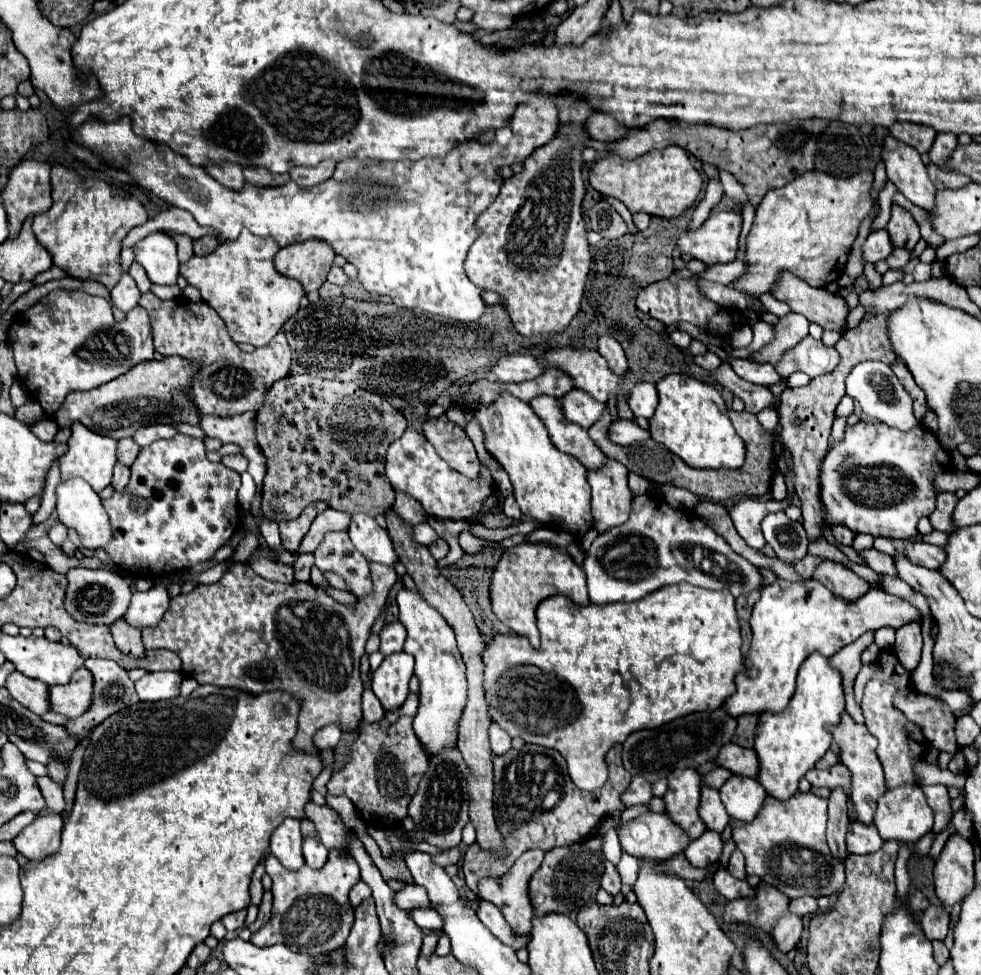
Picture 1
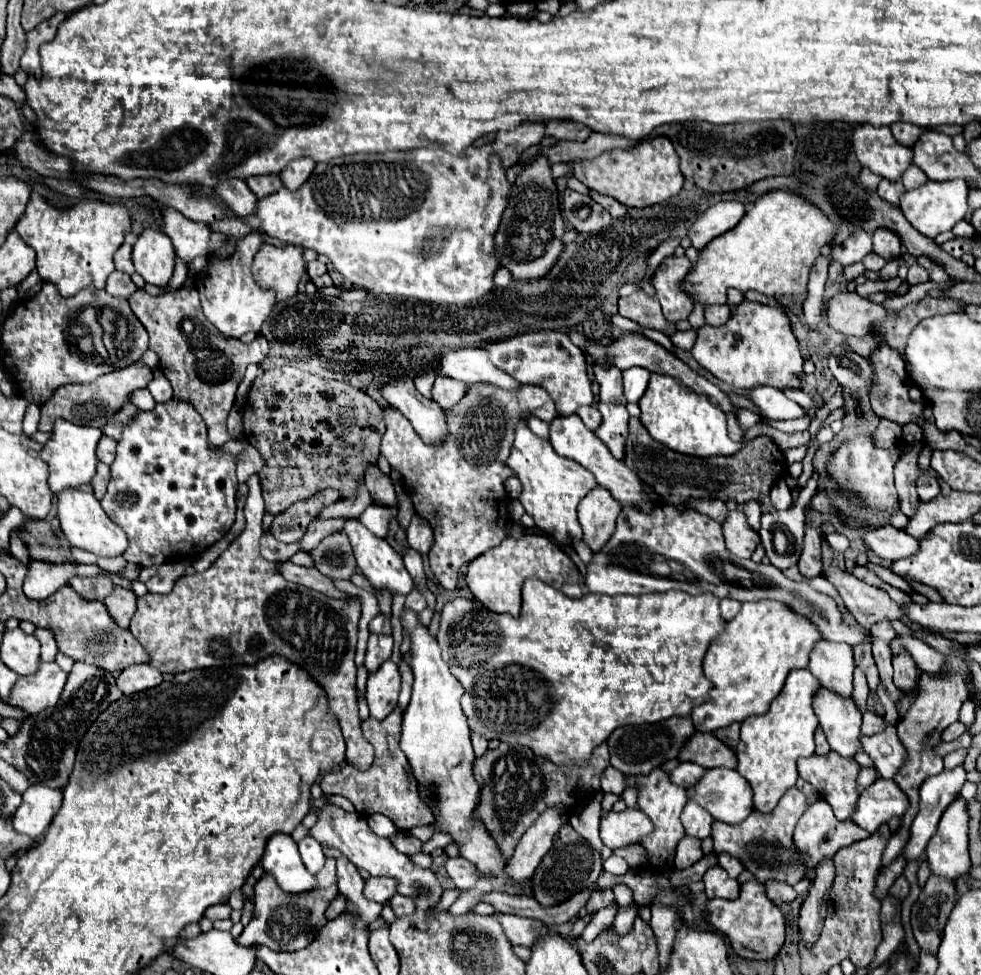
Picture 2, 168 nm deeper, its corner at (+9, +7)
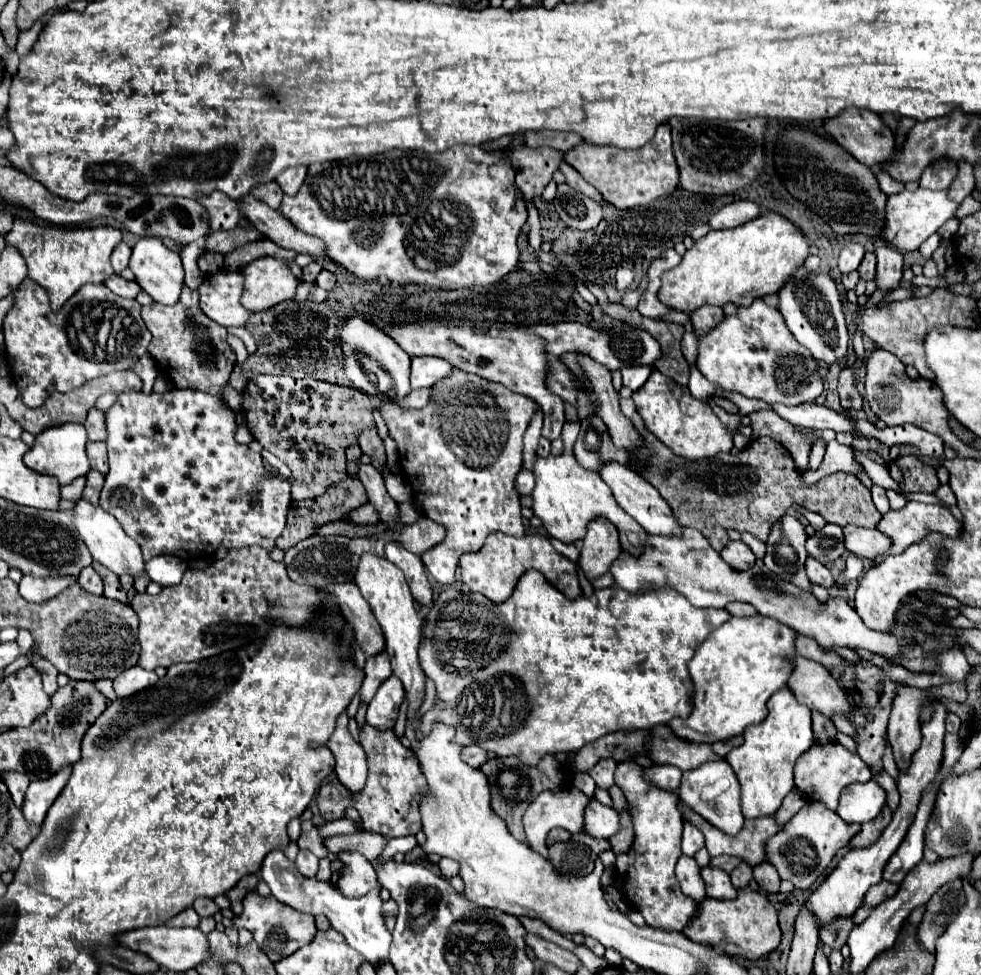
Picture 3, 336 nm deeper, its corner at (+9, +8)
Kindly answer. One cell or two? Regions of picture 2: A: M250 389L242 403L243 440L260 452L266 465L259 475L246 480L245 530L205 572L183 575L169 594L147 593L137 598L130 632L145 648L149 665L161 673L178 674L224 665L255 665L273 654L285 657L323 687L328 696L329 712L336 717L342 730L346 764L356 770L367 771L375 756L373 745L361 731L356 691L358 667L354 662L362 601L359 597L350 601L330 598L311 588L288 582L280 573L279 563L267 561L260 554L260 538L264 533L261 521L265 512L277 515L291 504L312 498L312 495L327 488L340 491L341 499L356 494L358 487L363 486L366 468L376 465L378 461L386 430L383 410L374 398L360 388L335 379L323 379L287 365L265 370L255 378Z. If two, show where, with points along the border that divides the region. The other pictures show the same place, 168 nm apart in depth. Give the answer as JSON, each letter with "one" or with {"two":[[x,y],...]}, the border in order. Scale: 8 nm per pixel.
{"A":{"two":[[258,475],[264,508],[267,511]]}}

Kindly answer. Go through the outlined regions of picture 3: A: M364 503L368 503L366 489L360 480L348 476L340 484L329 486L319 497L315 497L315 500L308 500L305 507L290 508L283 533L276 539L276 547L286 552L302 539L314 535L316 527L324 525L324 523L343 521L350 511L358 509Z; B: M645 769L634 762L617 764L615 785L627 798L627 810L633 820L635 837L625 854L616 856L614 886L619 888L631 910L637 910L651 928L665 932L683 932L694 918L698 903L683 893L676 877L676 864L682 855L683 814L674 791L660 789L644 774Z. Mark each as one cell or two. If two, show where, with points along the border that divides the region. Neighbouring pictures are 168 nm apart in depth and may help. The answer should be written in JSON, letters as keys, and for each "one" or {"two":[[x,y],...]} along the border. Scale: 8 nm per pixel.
{"A":"one","B":"one"}

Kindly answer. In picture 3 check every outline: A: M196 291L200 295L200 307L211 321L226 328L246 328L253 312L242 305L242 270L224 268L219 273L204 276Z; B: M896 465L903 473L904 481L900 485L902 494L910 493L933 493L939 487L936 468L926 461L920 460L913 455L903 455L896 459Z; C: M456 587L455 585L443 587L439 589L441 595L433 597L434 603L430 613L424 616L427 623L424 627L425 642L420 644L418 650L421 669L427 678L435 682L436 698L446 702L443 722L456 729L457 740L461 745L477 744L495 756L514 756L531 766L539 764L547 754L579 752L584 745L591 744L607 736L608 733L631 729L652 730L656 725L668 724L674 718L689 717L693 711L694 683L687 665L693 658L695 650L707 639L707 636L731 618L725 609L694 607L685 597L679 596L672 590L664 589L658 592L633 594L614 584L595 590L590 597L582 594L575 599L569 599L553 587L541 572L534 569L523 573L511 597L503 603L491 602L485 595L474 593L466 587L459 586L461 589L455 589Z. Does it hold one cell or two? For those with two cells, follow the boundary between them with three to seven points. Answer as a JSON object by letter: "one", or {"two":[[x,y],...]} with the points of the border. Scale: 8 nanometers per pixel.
{"A":"one","B":"one","C":"one"}

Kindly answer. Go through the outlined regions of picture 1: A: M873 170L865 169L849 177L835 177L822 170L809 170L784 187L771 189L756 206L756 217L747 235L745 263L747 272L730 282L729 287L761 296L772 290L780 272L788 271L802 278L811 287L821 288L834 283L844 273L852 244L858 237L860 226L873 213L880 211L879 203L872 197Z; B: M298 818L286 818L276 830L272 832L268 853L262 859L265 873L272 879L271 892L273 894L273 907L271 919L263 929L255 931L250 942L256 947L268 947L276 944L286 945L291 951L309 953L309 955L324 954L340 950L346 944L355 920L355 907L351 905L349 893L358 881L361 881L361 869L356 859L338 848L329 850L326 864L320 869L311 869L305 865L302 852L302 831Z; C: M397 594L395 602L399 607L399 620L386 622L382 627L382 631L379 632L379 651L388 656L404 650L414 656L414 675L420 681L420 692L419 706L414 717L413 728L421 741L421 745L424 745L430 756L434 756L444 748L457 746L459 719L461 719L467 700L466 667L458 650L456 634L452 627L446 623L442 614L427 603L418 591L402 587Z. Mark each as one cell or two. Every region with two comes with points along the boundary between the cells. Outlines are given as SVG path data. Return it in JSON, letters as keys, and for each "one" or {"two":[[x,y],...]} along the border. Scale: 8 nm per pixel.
{"A":"one","B":{"two":[[268,853],[273,855],[285,868],[296,869],[304,865]]},"C":{"two":[[398,620],[406,631],[403,649]]}}

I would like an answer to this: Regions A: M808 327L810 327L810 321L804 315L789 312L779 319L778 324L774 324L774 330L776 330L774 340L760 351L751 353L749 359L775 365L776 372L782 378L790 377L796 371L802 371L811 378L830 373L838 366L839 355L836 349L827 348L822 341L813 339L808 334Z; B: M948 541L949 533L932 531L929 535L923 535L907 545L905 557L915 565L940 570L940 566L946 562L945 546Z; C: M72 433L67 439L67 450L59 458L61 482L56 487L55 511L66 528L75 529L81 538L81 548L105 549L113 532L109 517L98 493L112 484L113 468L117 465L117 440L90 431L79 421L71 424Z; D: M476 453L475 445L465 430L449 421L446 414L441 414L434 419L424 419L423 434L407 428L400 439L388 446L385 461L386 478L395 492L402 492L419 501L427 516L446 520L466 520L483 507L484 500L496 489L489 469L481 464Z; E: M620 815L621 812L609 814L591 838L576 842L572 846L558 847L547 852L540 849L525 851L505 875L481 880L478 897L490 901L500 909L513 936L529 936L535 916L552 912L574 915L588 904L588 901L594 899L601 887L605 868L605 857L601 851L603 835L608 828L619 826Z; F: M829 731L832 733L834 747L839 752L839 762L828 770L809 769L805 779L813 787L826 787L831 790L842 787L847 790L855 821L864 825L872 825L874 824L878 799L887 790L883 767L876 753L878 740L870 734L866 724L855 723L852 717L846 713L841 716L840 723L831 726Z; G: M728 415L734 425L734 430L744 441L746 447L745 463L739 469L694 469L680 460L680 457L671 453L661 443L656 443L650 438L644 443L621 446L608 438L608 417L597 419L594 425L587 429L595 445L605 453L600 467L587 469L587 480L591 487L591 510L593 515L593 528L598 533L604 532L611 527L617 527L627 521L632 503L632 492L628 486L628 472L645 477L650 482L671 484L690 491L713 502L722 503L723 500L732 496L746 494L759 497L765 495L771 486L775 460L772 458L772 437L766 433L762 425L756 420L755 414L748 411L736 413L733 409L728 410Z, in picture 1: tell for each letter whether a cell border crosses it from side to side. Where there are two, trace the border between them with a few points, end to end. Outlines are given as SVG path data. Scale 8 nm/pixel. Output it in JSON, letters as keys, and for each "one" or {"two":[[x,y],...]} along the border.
{"A":{"two":[[808,335],[788,349],[775,362],[775,366]]},"B":{"two":[[919,537],[926,542],[944,547]]},"C":{"two":[[62,481],[72,477],[81,477],[97,493]]},"D":{"two":[[423,434],[442,458],[466,476],[478,478],[482,465]]},"E":{"two":[[545,852],[541,863],[527,882],[528,900],[535,915]]},"F":{"two":[[839,762],[850,774],[848,790]]},"G":{"two":[[605,456],[612,456],[619,460],[628,471]]}}

